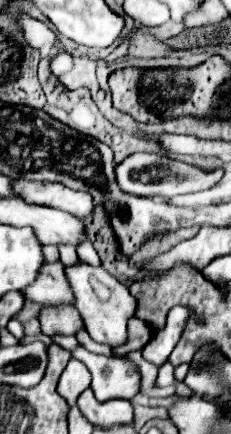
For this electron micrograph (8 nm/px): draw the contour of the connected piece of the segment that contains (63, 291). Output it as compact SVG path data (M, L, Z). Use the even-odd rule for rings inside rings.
M46 261L40 271L42 273L36 275L36 279L22 291L22 295L26 299L38 301L38 303L50 303L50 305L70 303L70 305L74 305L74 295L66 281L62 261Z

